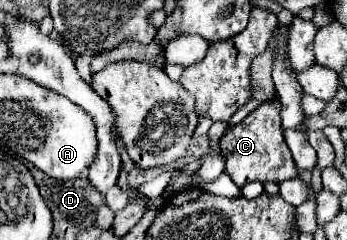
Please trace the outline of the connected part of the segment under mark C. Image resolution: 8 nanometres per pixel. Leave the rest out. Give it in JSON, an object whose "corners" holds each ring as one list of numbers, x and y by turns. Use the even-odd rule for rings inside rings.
{"corners":[[278,98,264,102,258,110,248,114,240,124,226,130,220,140,220,150,226,160,226,174,238,184,250,184,254,180,260,182,284,182,298,176,294,160,290,160,290,150,282,140,282,126,280,126,280,110]]}

